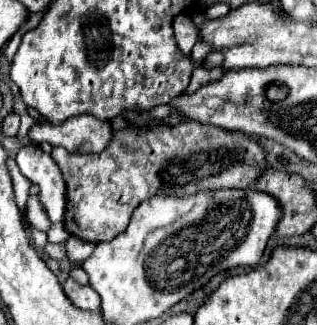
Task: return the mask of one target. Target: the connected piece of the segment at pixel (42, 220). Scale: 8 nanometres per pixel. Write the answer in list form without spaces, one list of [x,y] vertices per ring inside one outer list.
[[[34,197],[28,199],[28,205],[26,205],[26,217],[28,217],[28,221],[30,221],[36,229],[48,231],[50,219],[48,219],[44,207],[40,205],[40,199],[34,199]]]

